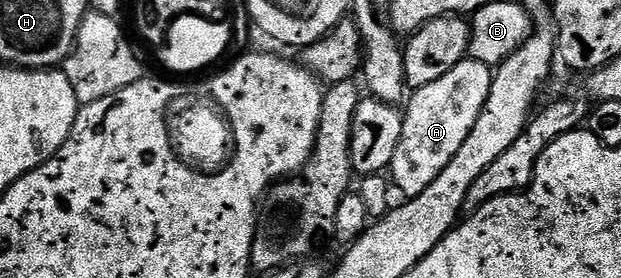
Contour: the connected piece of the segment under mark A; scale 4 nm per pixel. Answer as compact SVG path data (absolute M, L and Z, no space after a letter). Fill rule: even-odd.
M465 59L459 61L442 79L434 83L426 83L422 88L415 90L407 98L406 108L403 110L404 126L402 127L402 139L398 139L398 151L394 151L394 159L390 166L390 181L397 190L404 192L405 198L417 197L438 179L438 175L458 155L458 147L466 143L466 135L474 131L474 123L478 123L478 115L486 107L486 99L490 95L493 70L481 61Z

